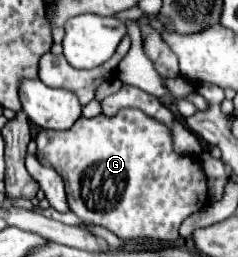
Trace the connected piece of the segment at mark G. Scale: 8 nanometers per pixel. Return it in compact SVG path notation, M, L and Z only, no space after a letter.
M126 108L126 110L120 110L120 114L116 116L94 116L94 118L80 118L70 130L64 130L64 132L54 132L54 130L42 130L38 132L36 136L36 146L38 146L38 152L36 152L36 158L40 160L40 164L44 166L50 166L54 168L64 184L66 184L66 198L68 198L68 206L70 210L82 220L82 222L90 222L90 224L96 224L96 226L102 226L106 230L110 230L112 234L116 234L118 238L122 240L130 240L130 238L158 238L158 240L176 240L178 238L178 228L180 224L194 212L202 210L204 208L204 198L206 198L206 204L208 204L208 194L206 194L206 178L202 174L202 166L190 158L190 156L180 156L174 152L174 142L172 142L172 132L166 124L162 124L160 120L154 120L154 118L148 118L144 112L140 110L132 110L132 108Z

